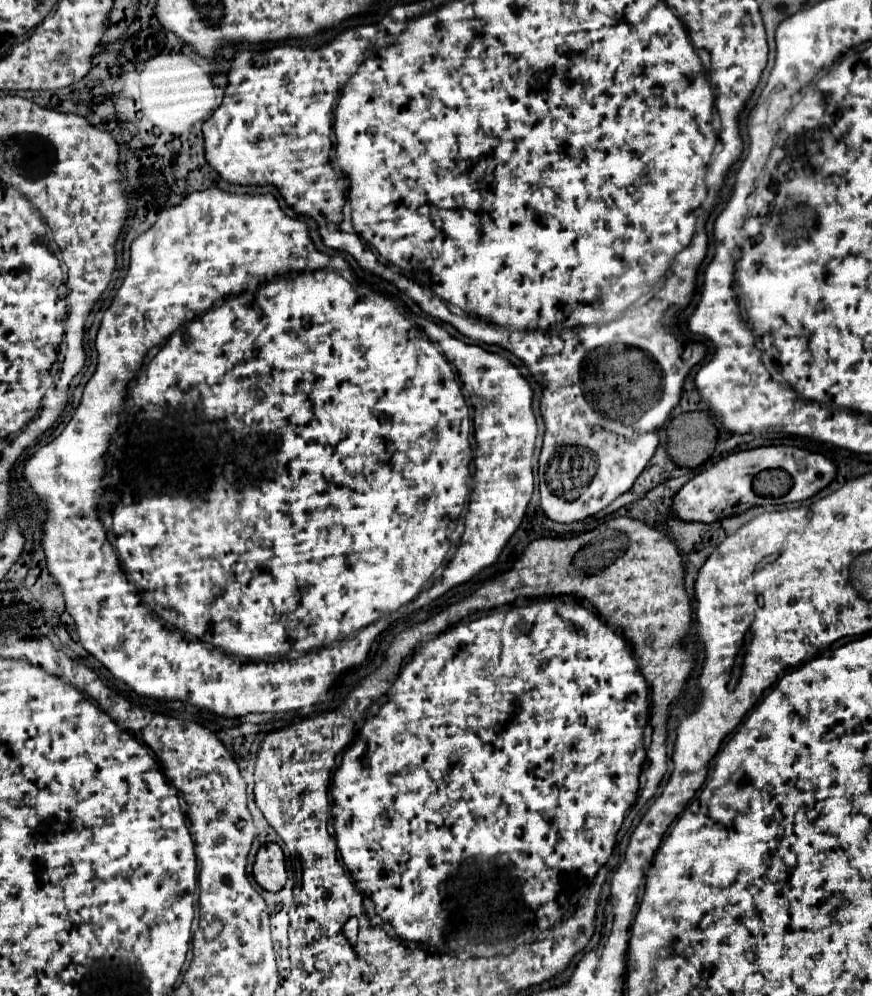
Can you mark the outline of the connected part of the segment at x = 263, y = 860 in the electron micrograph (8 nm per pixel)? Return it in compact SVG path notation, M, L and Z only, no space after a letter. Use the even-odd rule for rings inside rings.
M264 844L254 862L254 880L268 892L278 892L286 884L284 854L278 844Z

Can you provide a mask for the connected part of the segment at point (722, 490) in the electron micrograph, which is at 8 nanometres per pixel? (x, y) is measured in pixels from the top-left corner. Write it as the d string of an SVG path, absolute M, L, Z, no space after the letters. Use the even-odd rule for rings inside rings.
M768 446L768 448L754 448L754 450L746 450L746 452L736 452L736 454L722 458L718 464L700 472L688 484L684 484L680 488L680 492L672 498L670 512L676 520L682 520L682 522L712 524L720 518L742 514L744 510L740 510L740 506L742 508L744 506L756 508L756 506L764 506L764 504L802 502L802 500L814 496L818 490L822 490L834 478L834 474L836 474L834 462L830 462L828 458L824 458L820 454L800 450L796 446ZM764 468L786 470L794 480L792 490L782 498L760 498L760 496L756 496L754 490L752 490L752 478L758 472L762 472Z

